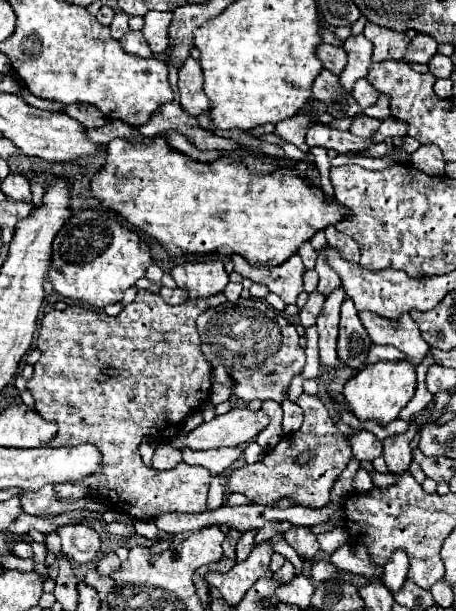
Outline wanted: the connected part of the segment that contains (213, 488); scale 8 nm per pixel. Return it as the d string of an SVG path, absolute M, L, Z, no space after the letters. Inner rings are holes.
M211 477L210 488L208 492L207 511L213 511L223 505L223 485L219 477Z

